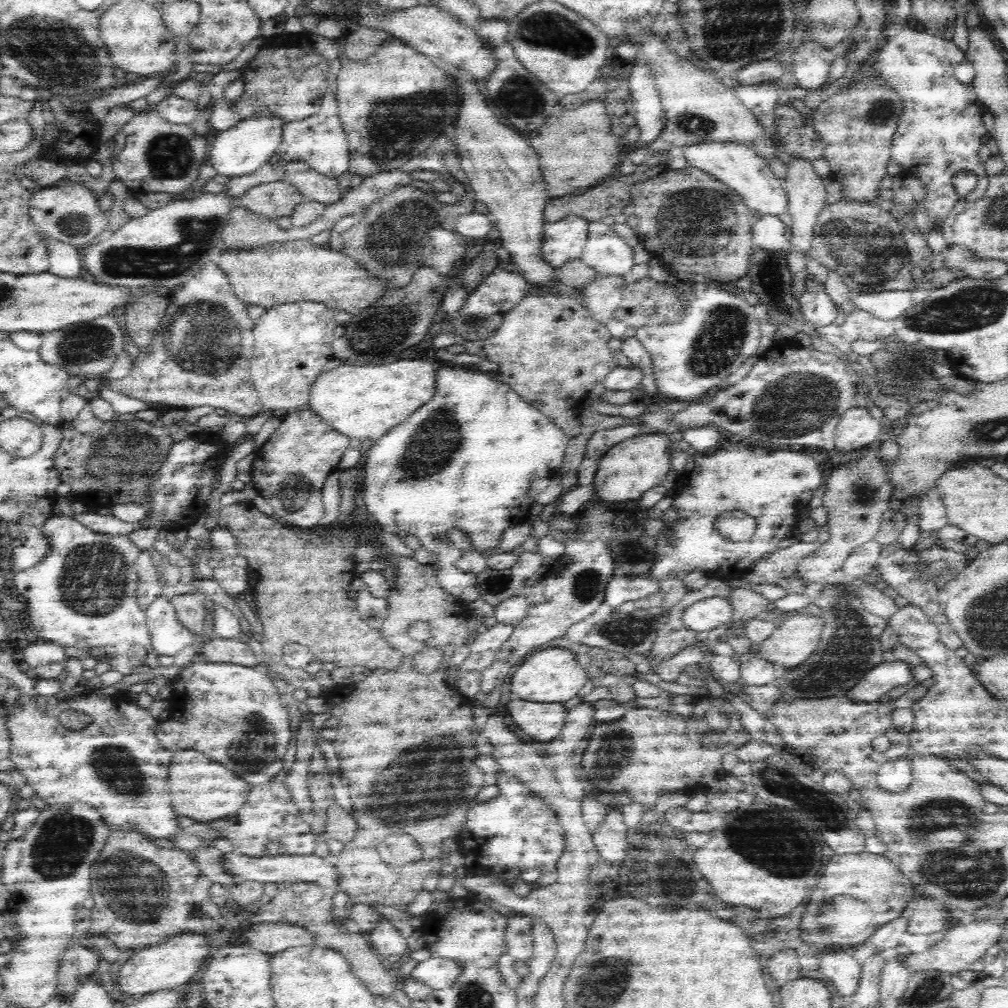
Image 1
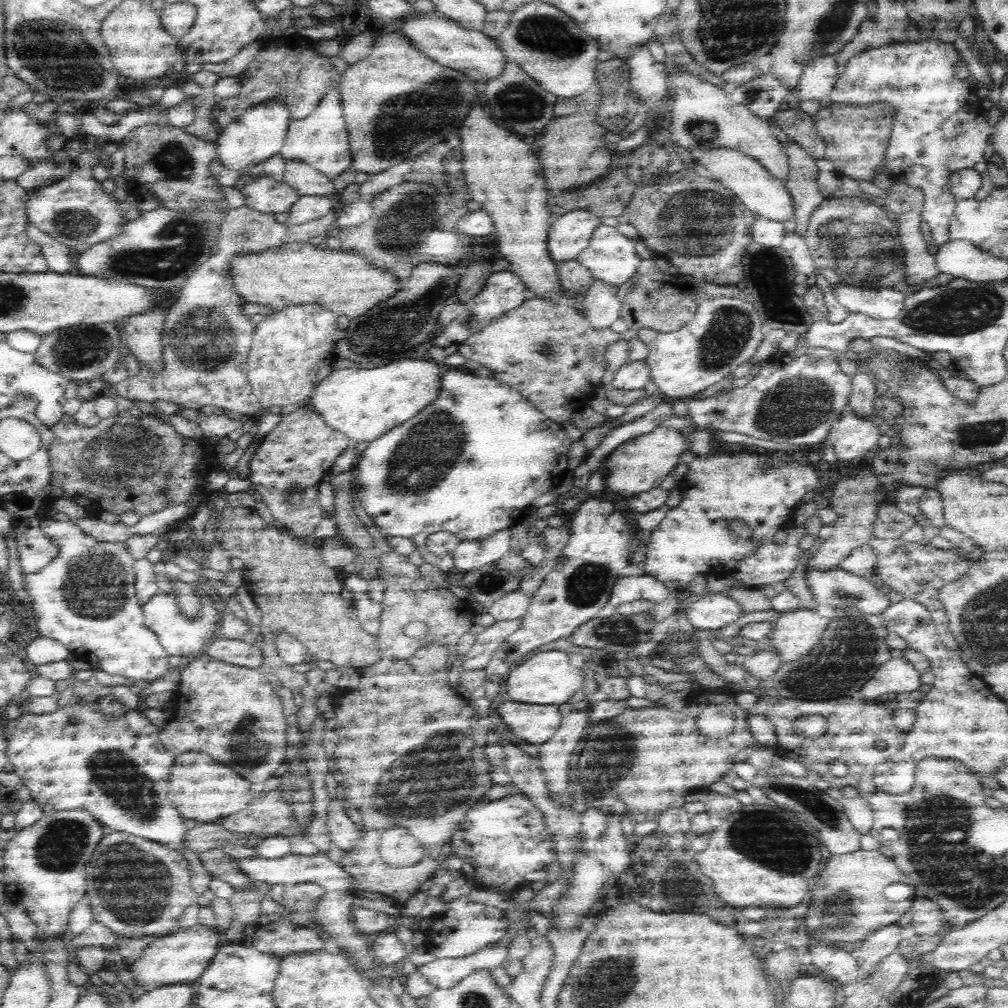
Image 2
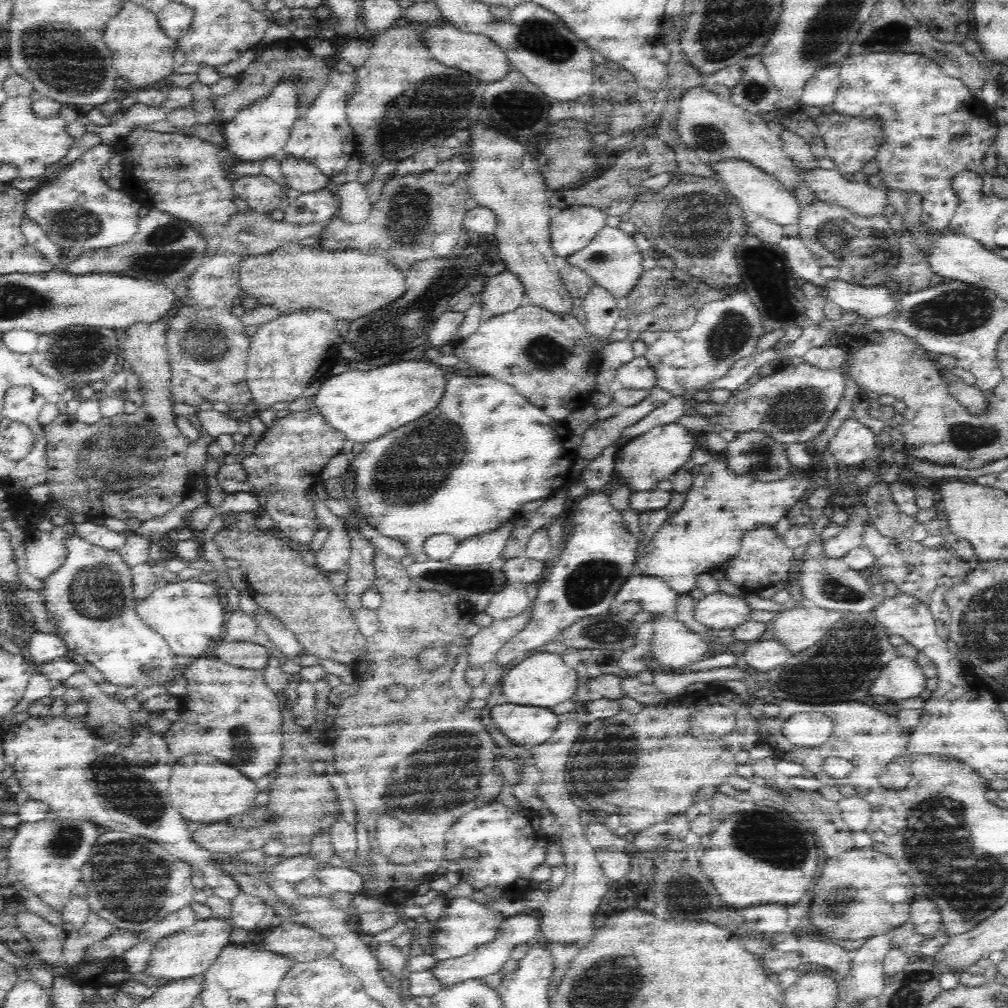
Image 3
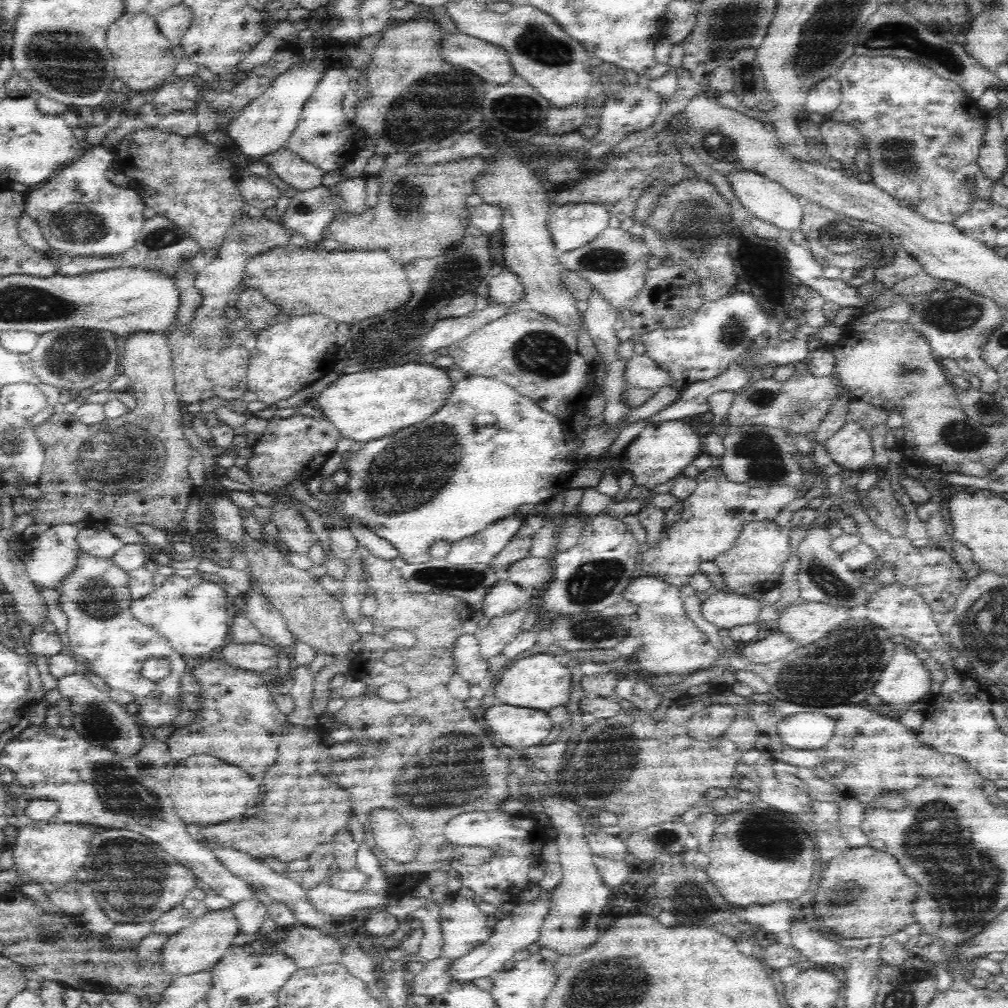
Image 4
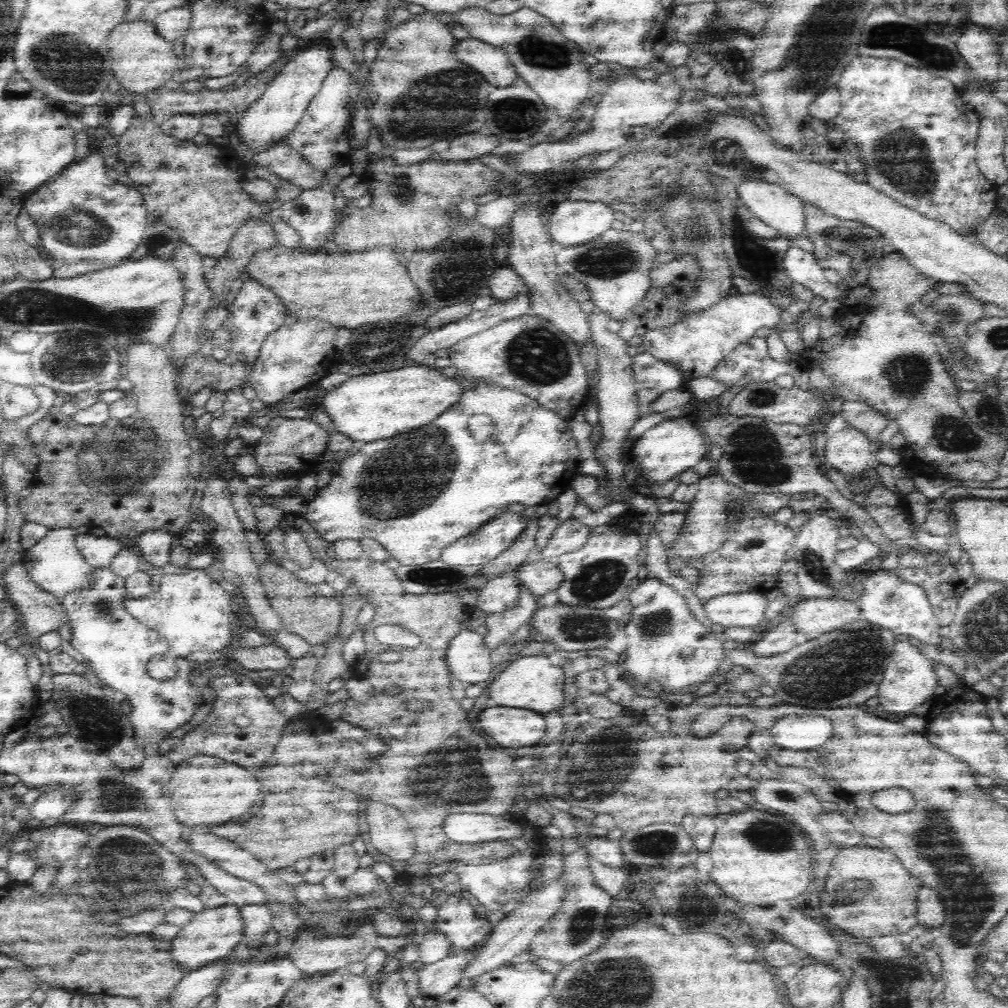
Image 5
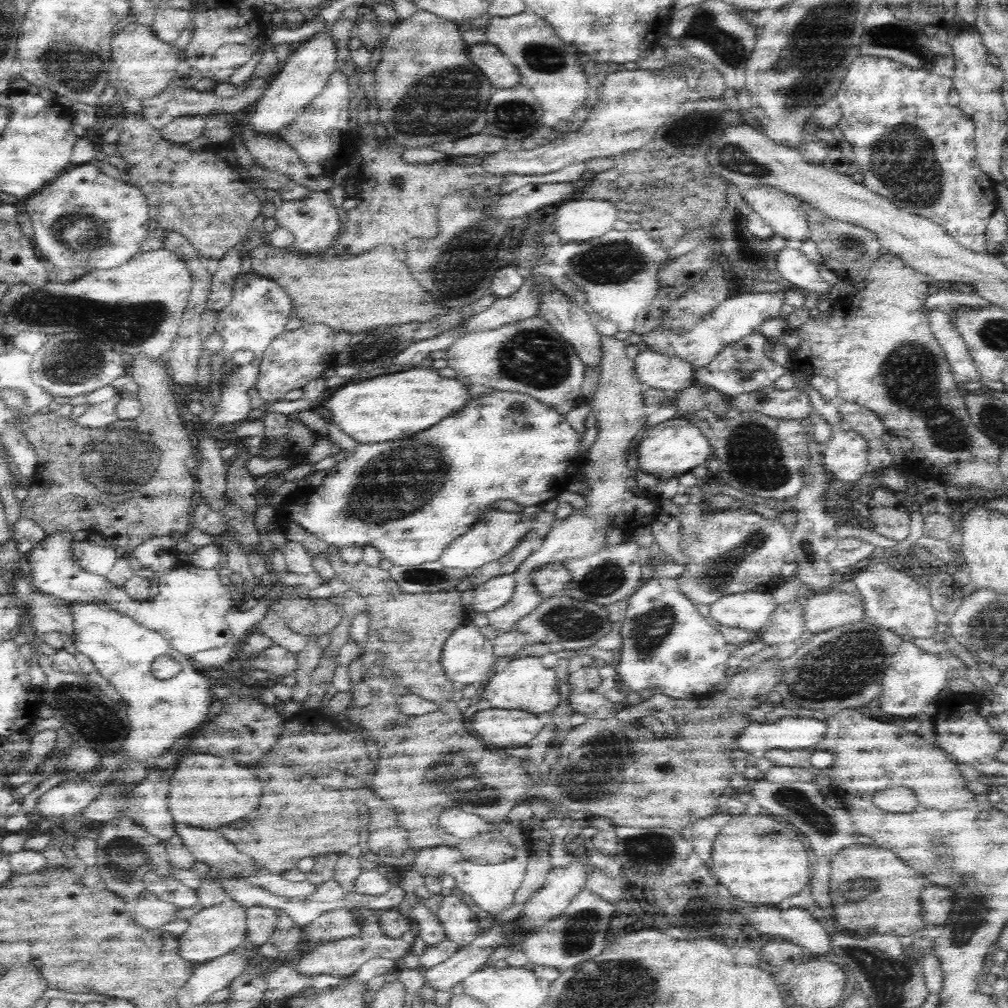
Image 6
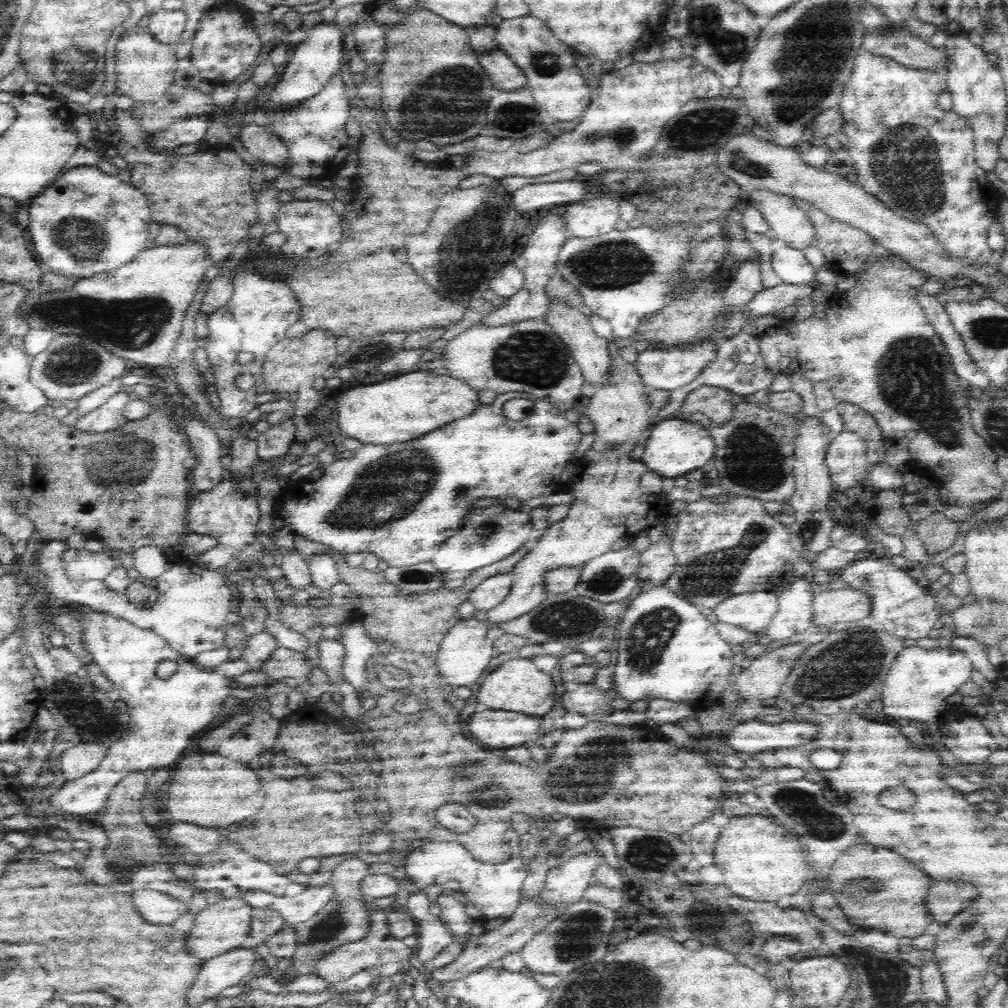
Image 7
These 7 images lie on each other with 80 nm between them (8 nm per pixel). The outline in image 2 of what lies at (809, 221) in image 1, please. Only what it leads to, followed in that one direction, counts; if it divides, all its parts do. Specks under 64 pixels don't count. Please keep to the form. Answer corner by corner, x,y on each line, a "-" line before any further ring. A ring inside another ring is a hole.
787,138
785,153
789,162
789,177
785,180
786,188
793,198
796,232
800,237
806,231
808,218
818,204
824,200
816,176
819,168
816,159
803,149
801,144

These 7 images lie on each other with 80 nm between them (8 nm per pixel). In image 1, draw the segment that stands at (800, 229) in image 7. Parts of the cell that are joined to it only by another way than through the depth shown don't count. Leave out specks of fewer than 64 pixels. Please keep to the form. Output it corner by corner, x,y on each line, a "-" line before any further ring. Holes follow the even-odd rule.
699,142
685,146
684,156
688,164
707,172
718,179
724,186
742,197
746,207
759,216
779,218
789,212
788,197
782,179
776,178
766,159
746,145
734,142

